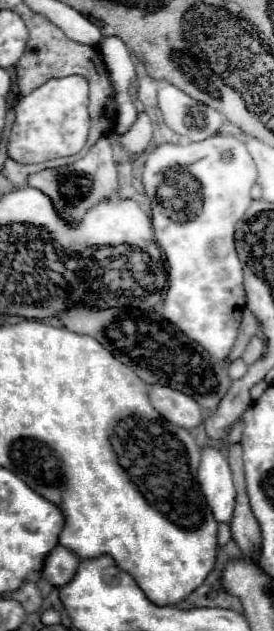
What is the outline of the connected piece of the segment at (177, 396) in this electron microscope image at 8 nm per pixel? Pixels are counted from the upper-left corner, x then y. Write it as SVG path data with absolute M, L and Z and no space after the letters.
M152 386L150 402L168 422L180 428L192 430L202 424L202 408L196 404L196 400L168 386Z

